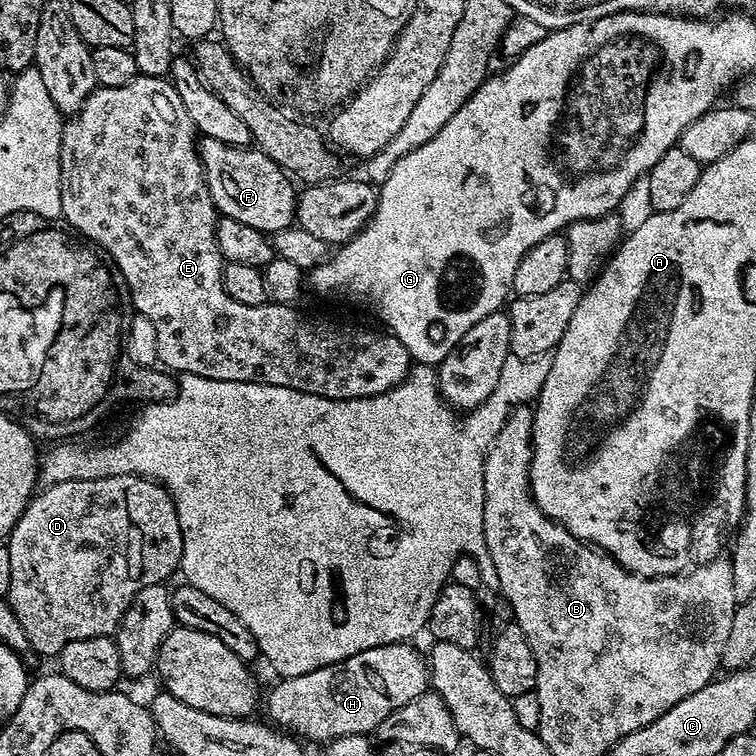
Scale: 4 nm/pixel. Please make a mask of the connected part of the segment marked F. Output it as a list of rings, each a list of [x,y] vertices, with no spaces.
[[[209,136],[199,141],[198,147],[210,198],[220,216],[229,216],[234,218],[234,222],[254,226],[254,230],[265,234],[293,227],[296,220],[297,185],[290,179],[289,173],[279,168],[265,152],[248,146],[235,148]]]

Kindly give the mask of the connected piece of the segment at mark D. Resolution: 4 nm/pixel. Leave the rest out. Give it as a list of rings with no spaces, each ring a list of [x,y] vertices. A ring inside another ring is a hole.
[[[103,476],[100,480],[61,480],[57,479],[48,489],[37,491],[24,505],[24,512],[12,527],[6,546],[10,550],[10,590],[7,594],[8,607],[18,618],[24,631],[24,639],[36,652],[44,656],[55,657],[67,644],[82,638],[112,636],[120,627],[120,620],[128,609],[128,604],[146,586],[164,584],[167,576],[179,569],[182,558],[182,530],[176,513],[176,503],[163,484],[149,480],[147,476]]]

